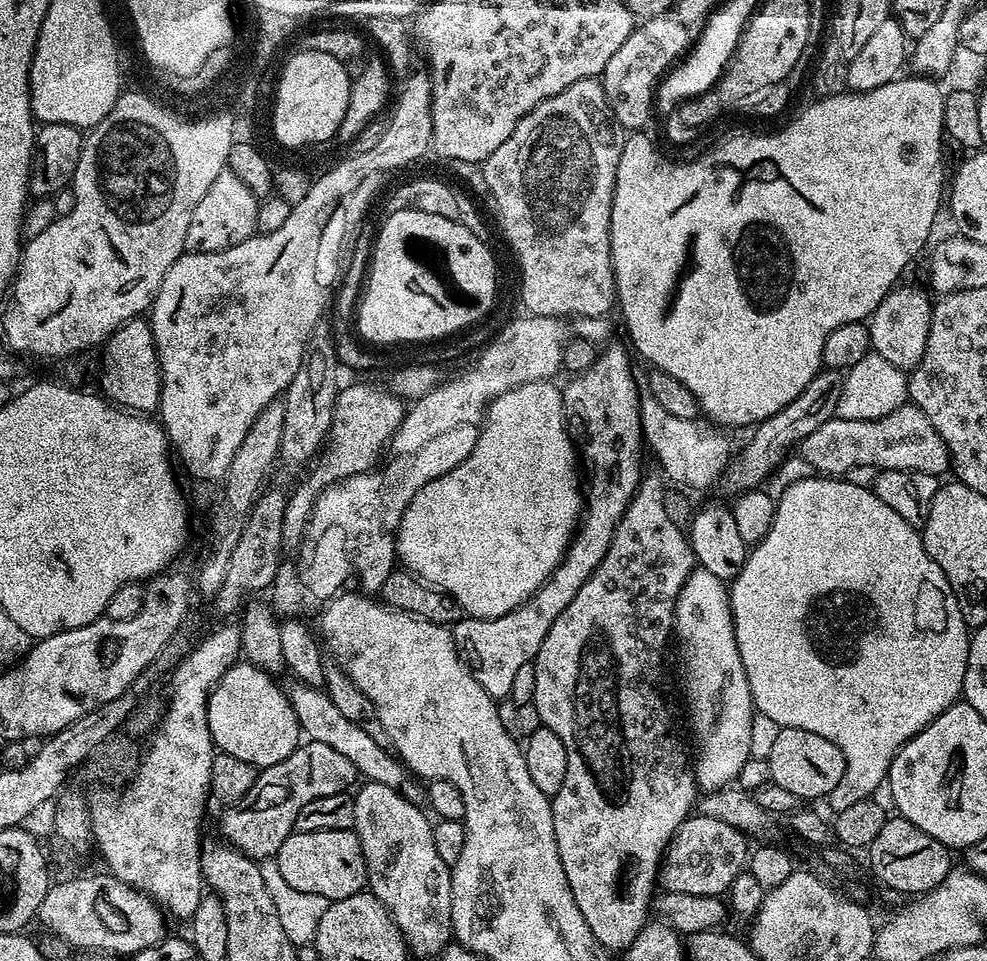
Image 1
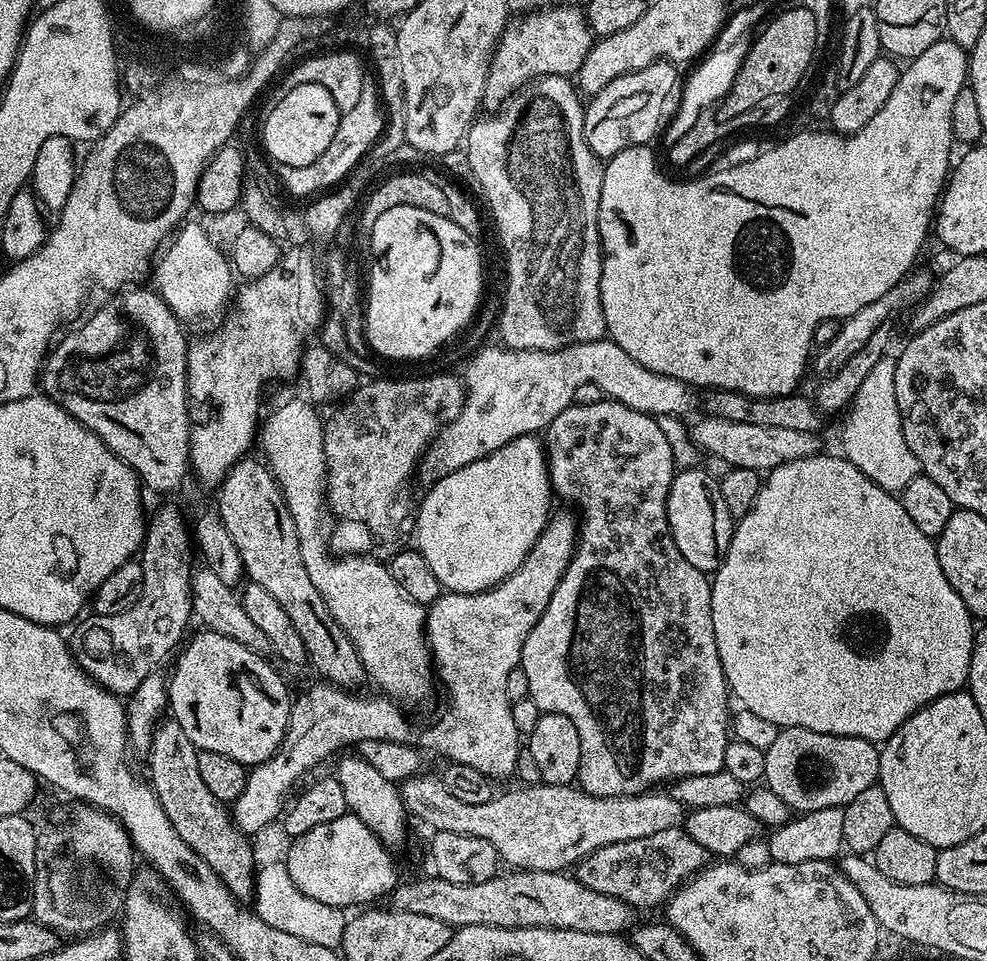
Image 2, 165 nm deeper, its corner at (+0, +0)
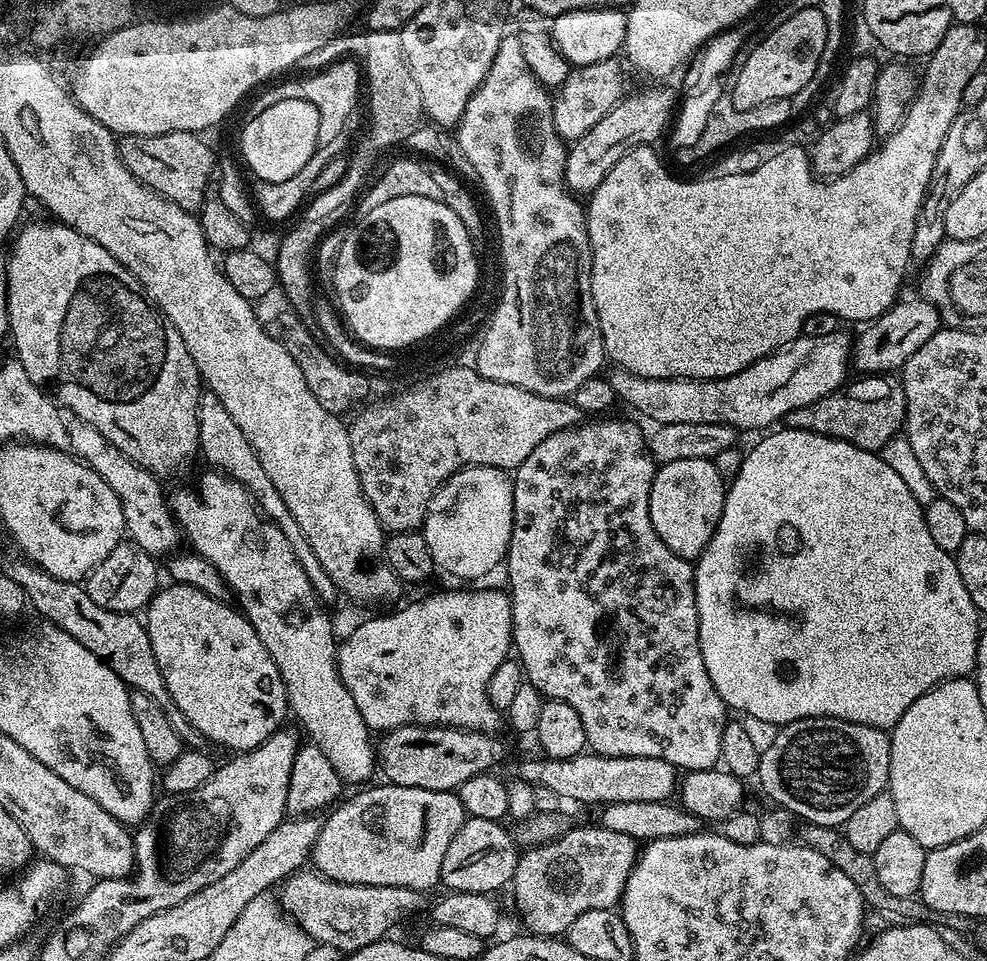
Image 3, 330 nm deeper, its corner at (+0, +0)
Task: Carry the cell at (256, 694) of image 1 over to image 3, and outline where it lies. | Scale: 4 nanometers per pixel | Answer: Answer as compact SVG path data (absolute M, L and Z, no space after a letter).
M175 582L167 586L161 587L148 603L146 627L170 698L205 741L213 740L224 748L233 748L231 751L236 754L251 752L281 731L280 723L290 712L288 695L274 658L262 646L262 638L258 638L254 626L231 603L210 598L210 594L202 594L194 586Z

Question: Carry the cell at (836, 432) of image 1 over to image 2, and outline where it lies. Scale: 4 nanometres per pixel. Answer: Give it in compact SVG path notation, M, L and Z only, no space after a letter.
M705 415L690 431L693 442L699 451L709 457L724 459L733 468L745 467L761 474L767 474L773 468L786 462L796 462L810 458L821 451L820 436L806 430L789 430L789 428L771 426L753 426L747 422L726 422L717 416Z

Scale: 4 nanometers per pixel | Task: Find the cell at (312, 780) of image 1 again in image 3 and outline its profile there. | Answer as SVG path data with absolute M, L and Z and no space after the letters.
M411 724L392 728L378 740L378 768L389 784L435 792L456 792L466 778L483 776L504 756L504 744L487 732Z

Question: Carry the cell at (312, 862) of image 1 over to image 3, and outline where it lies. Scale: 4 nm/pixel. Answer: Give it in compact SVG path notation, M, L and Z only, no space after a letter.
M387 782L372 787L331 809L313 844L311 867L343 884L406 886L427 893L440 884L442 858L466 819L459 795Z

